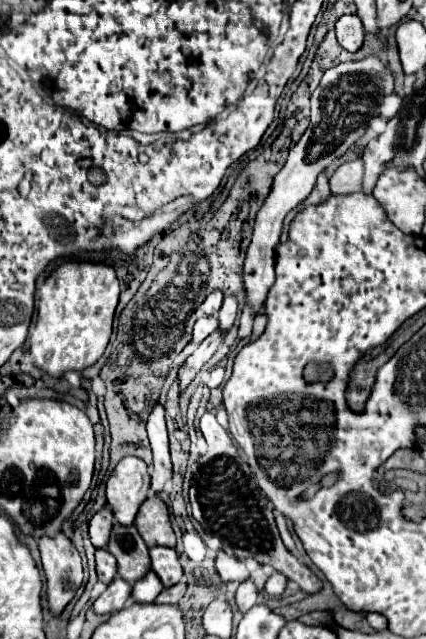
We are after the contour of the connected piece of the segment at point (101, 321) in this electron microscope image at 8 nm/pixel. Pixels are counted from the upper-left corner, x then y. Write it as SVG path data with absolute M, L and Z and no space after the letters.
M65 260L59 264L47 276L35 300L37 318L29 328L35 366L53 378L61 378L69 370L83 372L93 366L109 344L117 302L119 280L113 266L85 260Z

